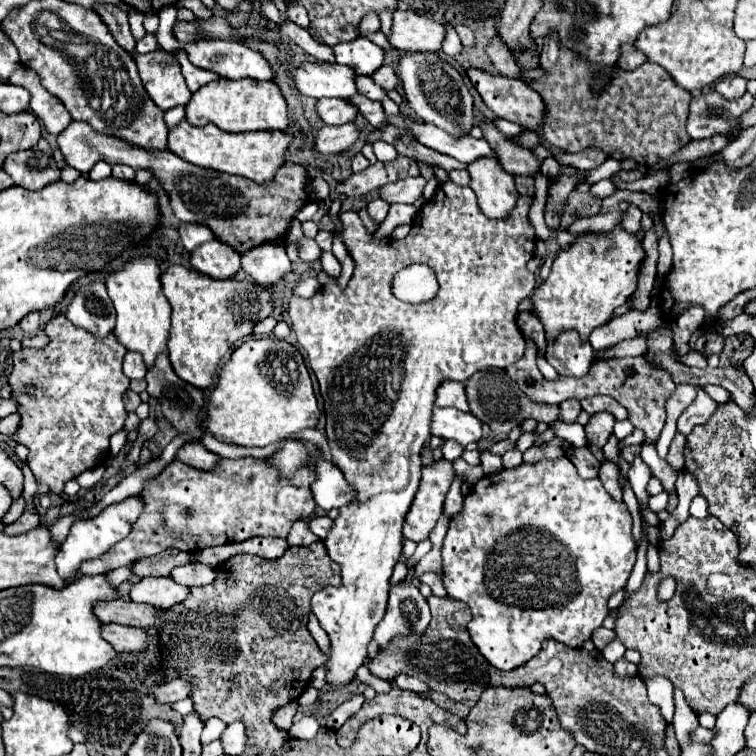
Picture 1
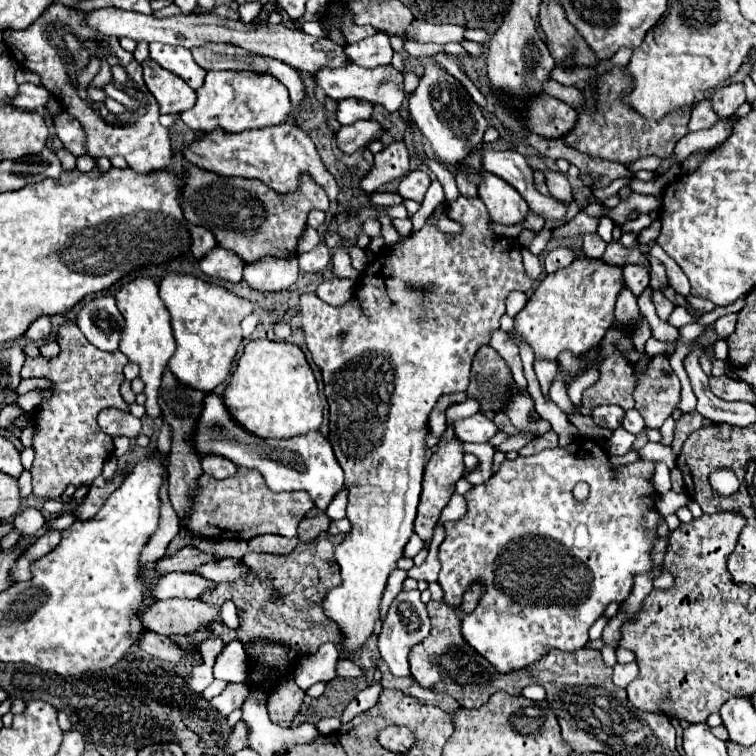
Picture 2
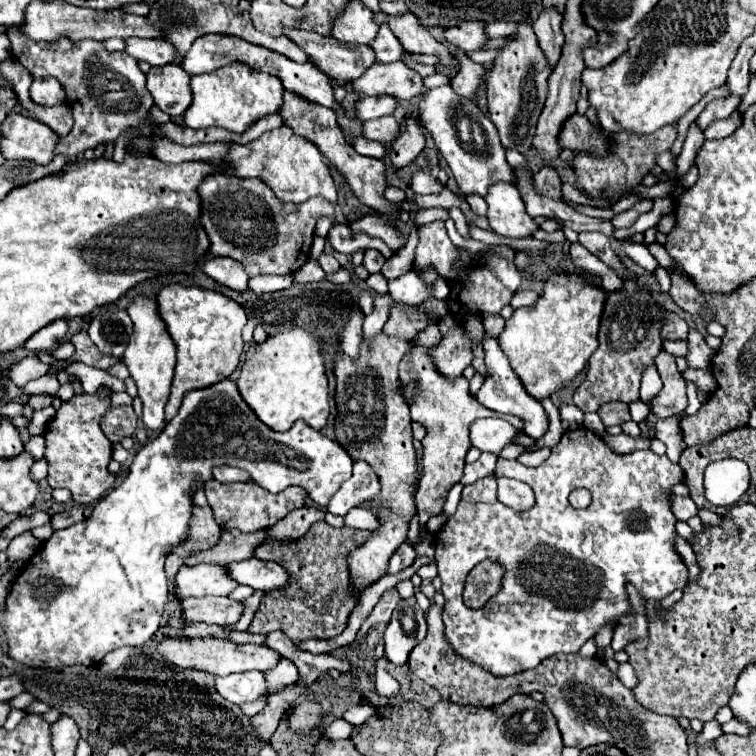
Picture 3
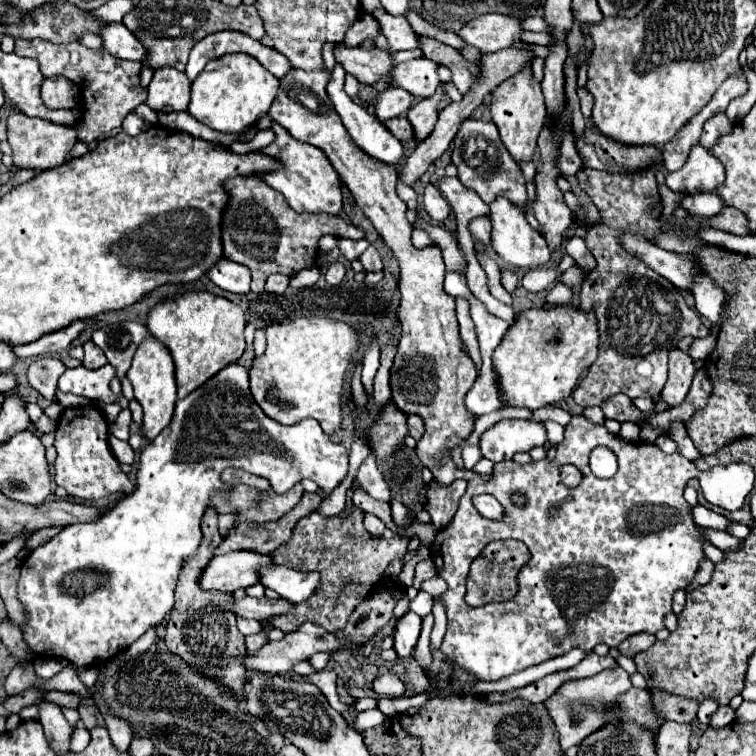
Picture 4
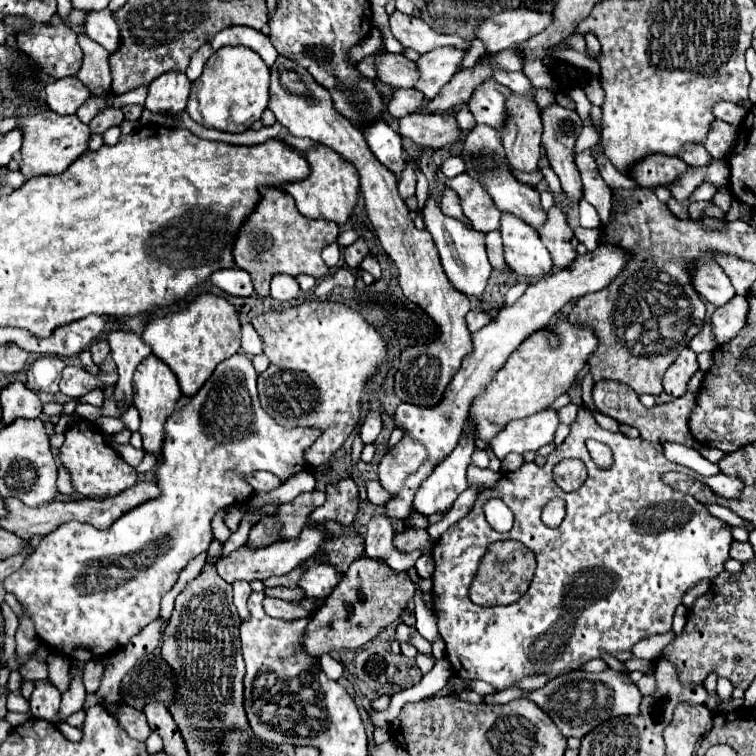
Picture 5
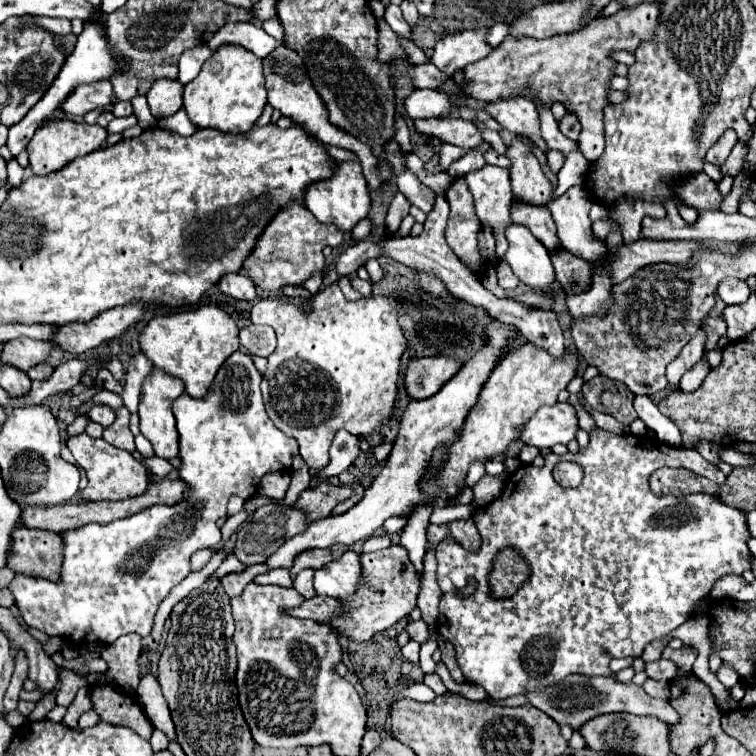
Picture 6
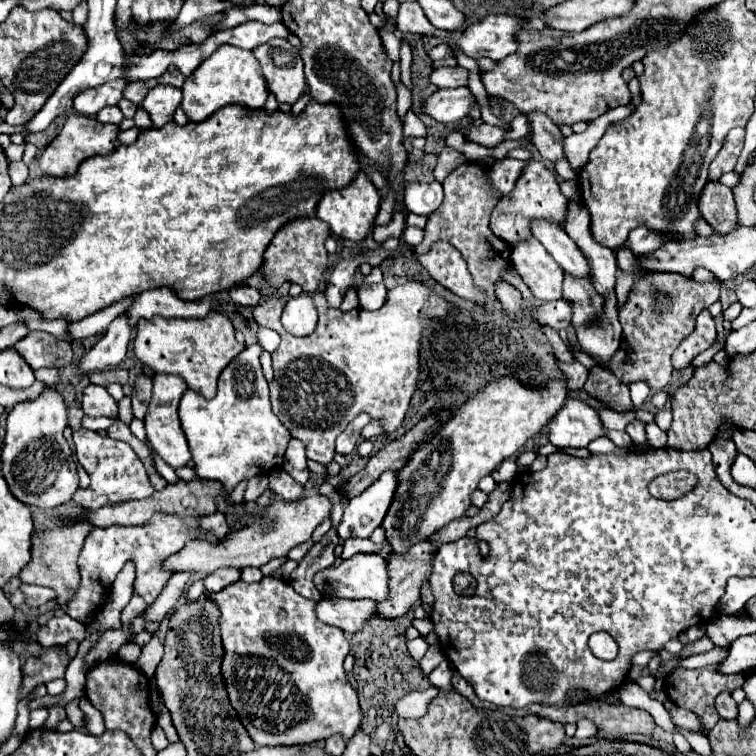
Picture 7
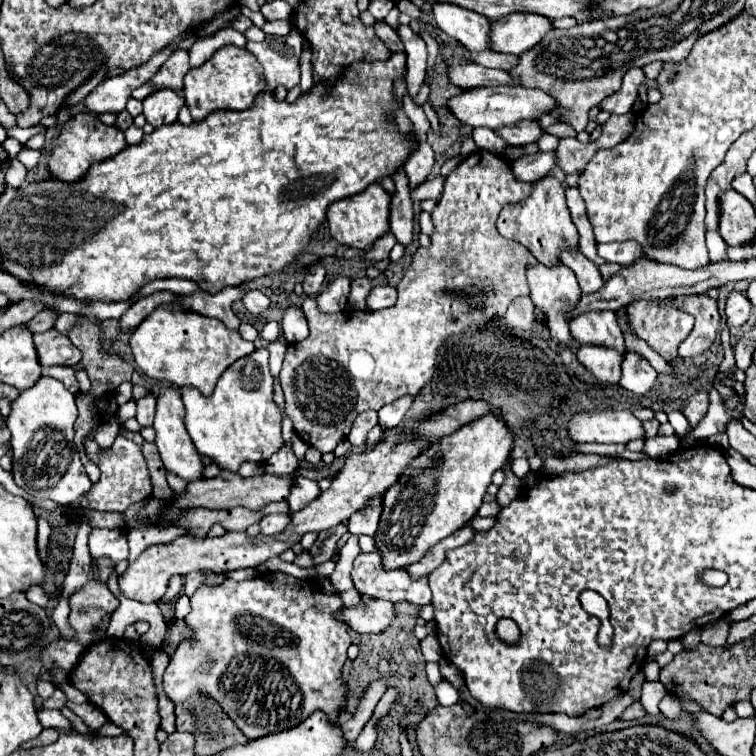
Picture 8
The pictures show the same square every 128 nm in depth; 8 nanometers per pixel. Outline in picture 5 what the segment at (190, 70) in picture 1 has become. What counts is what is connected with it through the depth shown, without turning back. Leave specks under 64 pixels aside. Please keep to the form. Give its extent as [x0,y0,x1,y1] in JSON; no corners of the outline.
[84,10,120,54]

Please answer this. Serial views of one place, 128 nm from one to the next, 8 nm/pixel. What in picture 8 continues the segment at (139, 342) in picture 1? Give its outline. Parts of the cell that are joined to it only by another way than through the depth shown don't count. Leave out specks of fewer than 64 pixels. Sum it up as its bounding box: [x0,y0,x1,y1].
[154,386,204,482]

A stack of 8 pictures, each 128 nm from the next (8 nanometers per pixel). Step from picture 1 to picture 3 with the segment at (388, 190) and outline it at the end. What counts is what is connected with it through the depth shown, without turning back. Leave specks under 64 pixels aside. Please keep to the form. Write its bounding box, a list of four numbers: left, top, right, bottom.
[410,172,442,194]

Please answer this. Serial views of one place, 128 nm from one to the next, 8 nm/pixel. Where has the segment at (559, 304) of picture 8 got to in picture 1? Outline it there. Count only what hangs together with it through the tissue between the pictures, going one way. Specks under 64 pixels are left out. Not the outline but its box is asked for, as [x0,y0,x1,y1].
[466,156,518,218]

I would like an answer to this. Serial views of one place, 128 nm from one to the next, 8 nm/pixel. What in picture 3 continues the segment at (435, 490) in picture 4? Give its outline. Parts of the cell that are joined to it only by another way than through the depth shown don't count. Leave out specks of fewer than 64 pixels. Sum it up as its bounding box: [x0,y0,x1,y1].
[444,482,462,516]

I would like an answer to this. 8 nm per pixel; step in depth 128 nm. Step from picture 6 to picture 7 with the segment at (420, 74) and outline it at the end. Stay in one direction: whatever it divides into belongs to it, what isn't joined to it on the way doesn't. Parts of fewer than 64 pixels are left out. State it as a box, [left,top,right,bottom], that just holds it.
[430,68,468,88]

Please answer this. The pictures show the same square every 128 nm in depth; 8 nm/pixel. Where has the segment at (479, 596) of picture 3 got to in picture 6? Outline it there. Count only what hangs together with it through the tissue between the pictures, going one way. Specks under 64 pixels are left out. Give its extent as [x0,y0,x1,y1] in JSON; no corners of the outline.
[488,548,530,600]

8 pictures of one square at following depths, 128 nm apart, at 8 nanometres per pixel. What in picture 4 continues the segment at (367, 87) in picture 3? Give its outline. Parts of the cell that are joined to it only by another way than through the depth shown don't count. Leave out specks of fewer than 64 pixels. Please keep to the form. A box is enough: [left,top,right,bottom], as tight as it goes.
[386,58,440,98]

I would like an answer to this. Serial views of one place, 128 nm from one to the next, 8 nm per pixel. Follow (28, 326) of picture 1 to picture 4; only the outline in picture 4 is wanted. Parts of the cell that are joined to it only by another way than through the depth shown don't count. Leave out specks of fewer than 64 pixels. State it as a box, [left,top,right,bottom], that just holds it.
[14,320,84,358]

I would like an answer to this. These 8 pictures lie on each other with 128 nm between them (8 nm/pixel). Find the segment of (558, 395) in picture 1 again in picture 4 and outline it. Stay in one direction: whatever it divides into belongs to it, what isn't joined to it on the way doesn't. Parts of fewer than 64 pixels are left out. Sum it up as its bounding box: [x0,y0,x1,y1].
[662,348,696,408]

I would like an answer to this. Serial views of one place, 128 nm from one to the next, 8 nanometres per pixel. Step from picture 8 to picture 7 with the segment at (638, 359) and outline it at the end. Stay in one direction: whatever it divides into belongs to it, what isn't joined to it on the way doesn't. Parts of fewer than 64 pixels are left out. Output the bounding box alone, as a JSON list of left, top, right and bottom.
[630,382,650,408]

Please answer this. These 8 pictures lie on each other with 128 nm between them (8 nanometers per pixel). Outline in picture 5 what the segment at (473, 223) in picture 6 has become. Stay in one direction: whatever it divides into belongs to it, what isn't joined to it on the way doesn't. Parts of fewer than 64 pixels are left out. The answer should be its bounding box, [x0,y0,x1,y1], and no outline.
[440,188,464,220]

